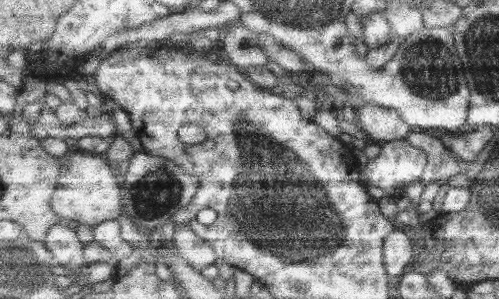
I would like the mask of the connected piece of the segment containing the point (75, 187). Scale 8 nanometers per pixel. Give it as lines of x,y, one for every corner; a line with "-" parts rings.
64,155
60,157
62,173
60,173
60,187
56,187
56,195
52,199
52,207
62,221
76,221
78,225
88,225
92,229
100,227
102,223
116,221
122,213
126,213
124,203
124,187
120,187
114,169
100,157
90,155

